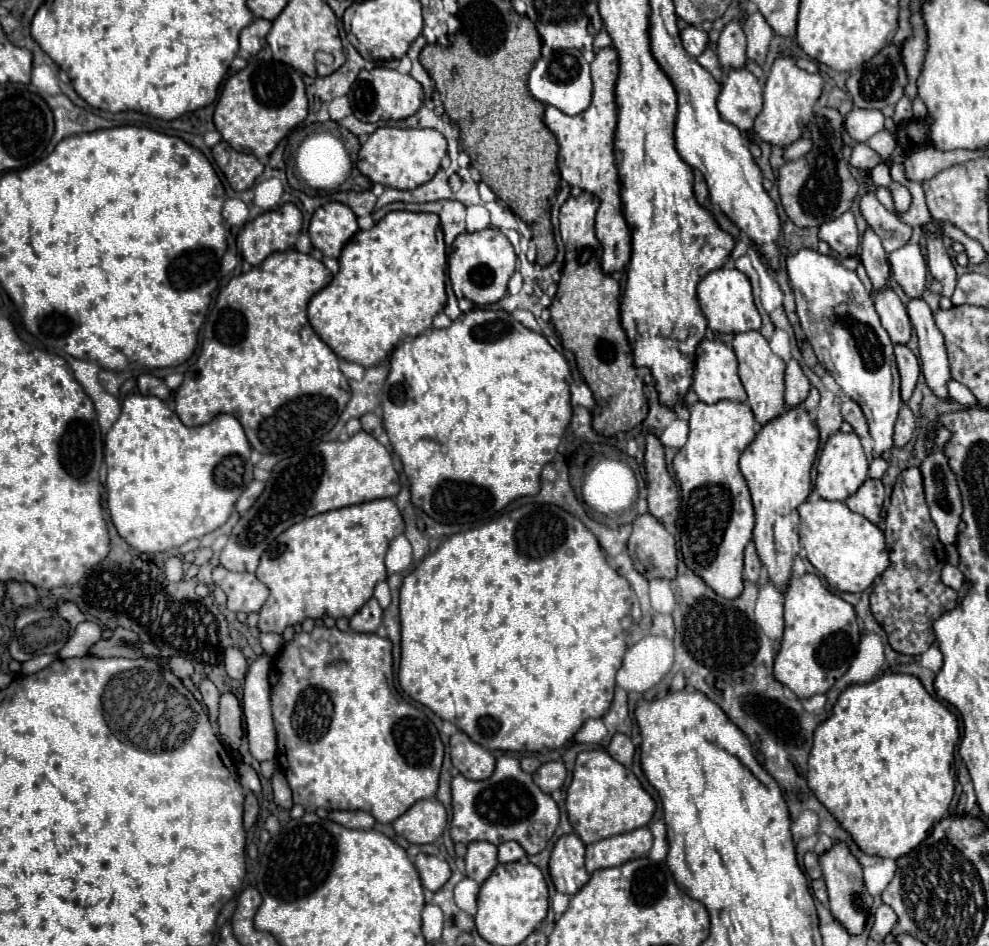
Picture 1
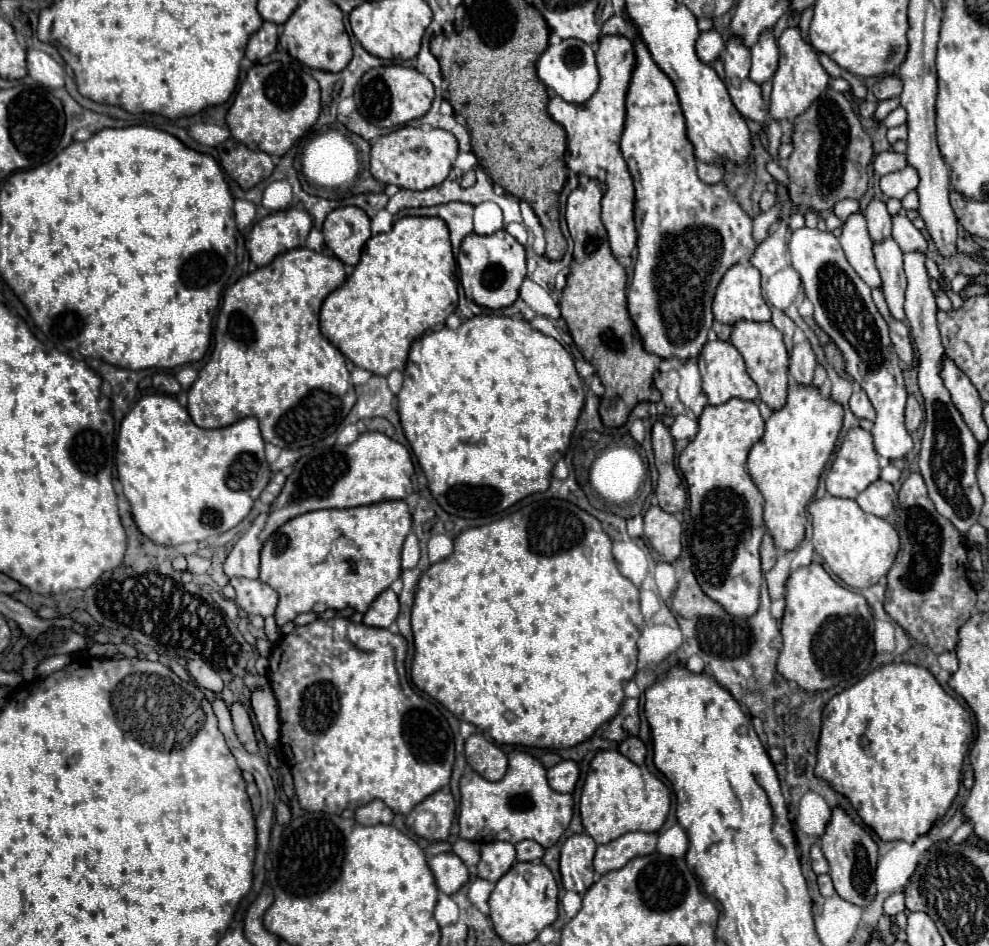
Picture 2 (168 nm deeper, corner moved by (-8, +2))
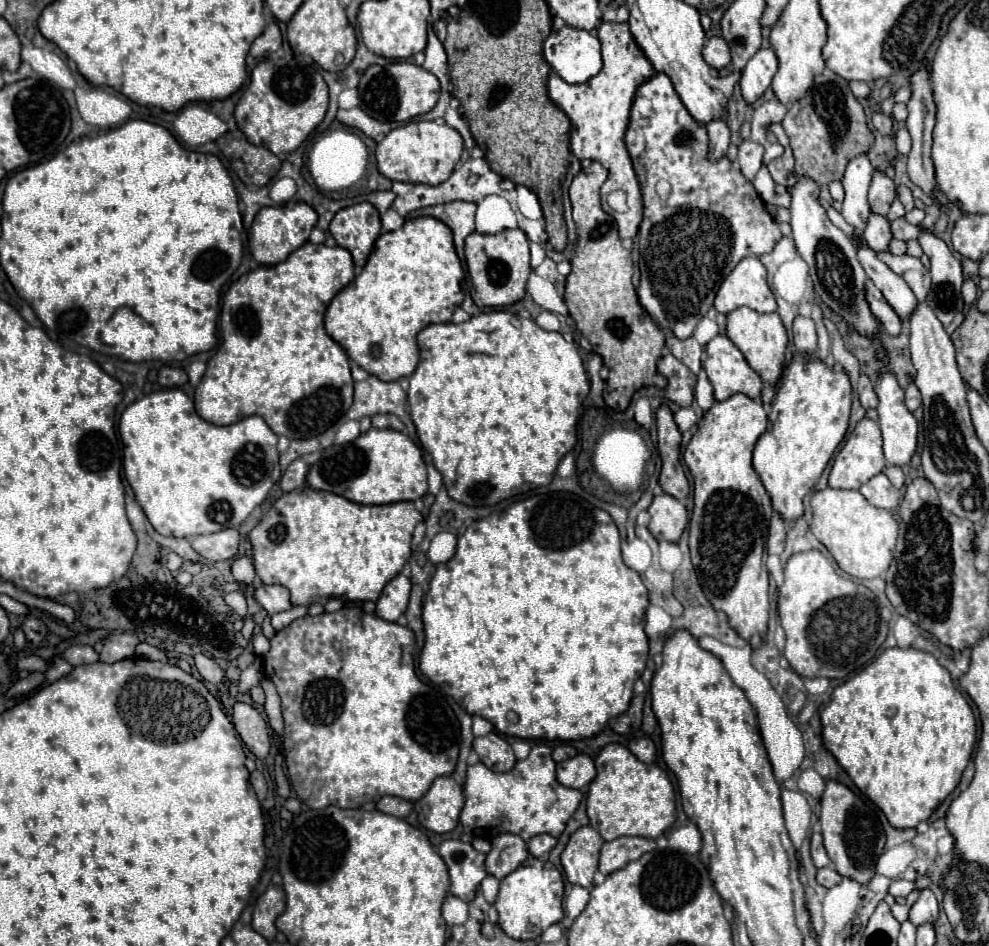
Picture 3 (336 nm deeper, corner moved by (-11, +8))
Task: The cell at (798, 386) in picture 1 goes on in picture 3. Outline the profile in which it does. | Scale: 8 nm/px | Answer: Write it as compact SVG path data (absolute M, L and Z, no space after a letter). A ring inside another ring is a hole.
M797 315L793 321L793 343L799 353L807 353L815 357L817 349L817 333L815 333L815 323L811 317Z

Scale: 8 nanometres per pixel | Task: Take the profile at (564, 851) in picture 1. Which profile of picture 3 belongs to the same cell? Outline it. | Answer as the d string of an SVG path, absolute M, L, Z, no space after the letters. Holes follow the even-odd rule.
M579 827L571 835L561 855L561 865L571 885L581 885L587 889L593 887L593 875L597 871L601 845L603 839L593 827Z

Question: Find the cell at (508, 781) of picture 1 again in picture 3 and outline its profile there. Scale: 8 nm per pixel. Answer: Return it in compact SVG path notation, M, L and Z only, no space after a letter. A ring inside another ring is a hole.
M533 745L529 757L517 761L517 765L507 773L495 773L481 761L467 769L465 807L459 821L467 833L483 839L493 839L499 833L515 833L525 841L541 833L559 837L575 813L581 797L581 791L563 787L557 781L551 747Z

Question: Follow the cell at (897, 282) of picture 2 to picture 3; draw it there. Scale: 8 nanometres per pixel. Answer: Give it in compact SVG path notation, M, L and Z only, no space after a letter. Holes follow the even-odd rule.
M871 213L863 231L863 239L867 241L867 245L873 251L887 251L887 243L891 239L891 229L889 229L889 221L883 215Z

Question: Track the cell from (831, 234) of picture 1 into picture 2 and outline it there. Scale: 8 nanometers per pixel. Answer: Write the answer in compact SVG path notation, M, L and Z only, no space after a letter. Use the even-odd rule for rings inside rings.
M844 199L844 201L840 201L840 205L836 205L834 213L836 213L836 217L838 217L842 223L846 223L846 219L848 219L850 215L860 213L860 203L858 203L856 199Z

